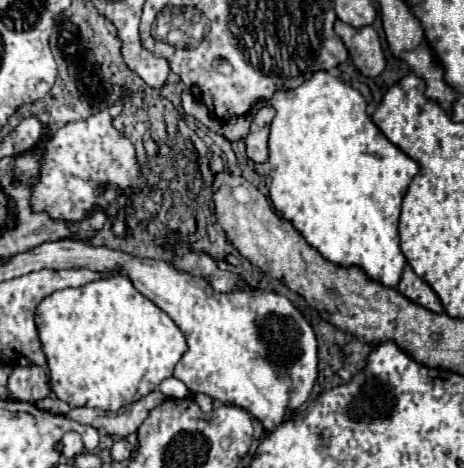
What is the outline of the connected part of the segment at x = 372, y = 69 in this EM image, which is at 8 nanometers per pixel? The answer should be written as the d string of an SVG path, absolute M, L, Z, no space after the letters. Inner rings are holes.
M336 20L334 24L336 34L346 44L354 66L368 78L376 78L386 68L384 50L380 44L380 36L372 26L366 28L354 28L344 24L342 20Z

